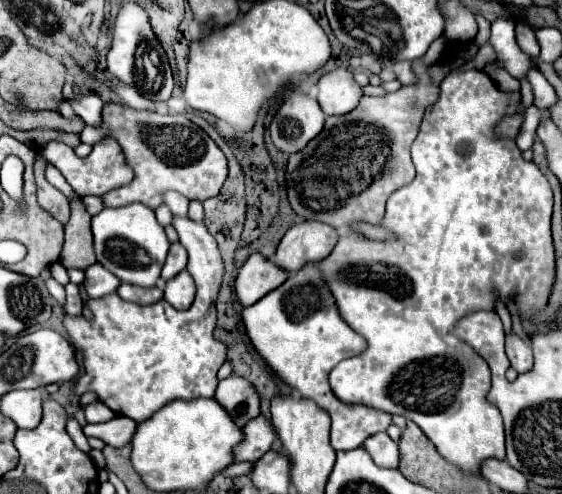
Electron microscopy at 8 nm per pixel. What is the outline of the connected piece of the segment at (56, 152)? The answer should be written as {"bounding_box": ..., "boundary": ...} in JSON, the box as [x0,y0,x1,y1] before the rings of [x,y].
{"bounding_box":[41,138,133,198],"boundary":[[[103,138],[101,142],[97,142],[93,146],[93,152],[87,158],[79,158],[74,153],[74,150],[61,141],[51,141],[43,150],[41,154],[52,163],[65,176],[65,180],[71,184],[71,188],[83,198],[89,194],[101,196],[109,190],[127,186],[133,180],[133,170],[127,166],[125,156],[121,146],[115,142],[115,138]]]}

